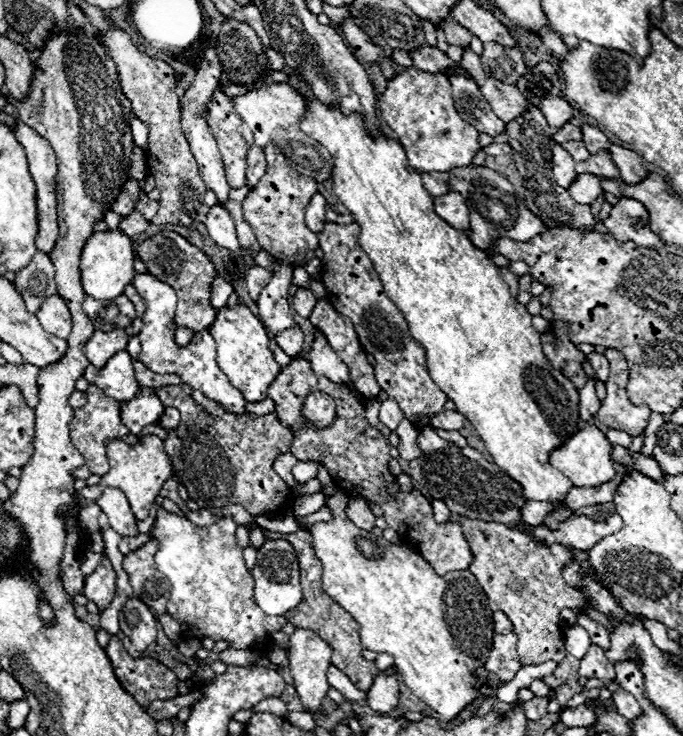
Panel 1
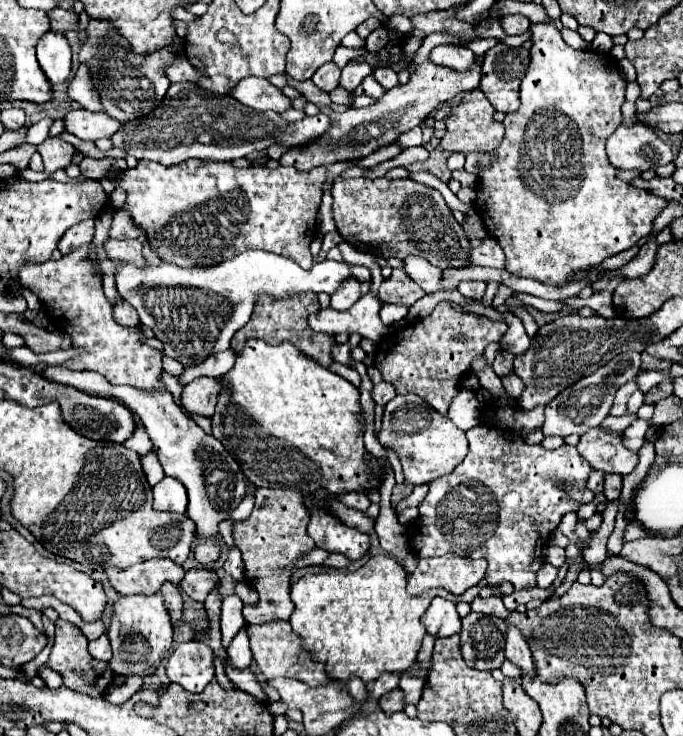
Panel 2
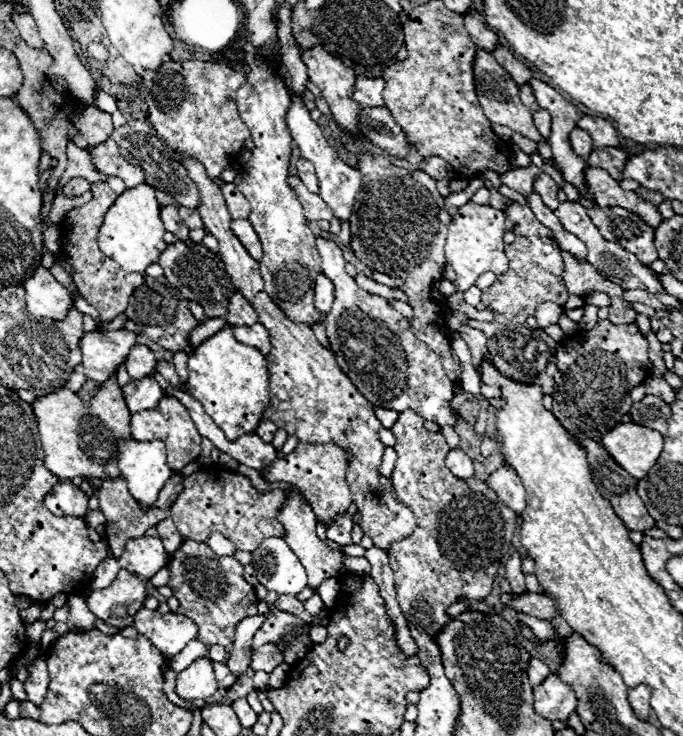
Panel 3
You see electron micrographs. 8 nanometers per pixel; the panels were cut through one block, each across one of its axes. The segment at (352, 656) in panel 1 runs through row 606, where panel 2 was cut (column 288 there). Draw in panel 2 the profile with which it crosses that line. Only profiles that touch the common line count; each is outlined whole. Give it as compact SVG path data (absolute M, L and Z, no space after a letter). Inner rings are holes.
M304 292L300 296L288 296L286 300L276 300L274 296L260 296L260 300L256 300L256 304L254 304L254 312L252 312L250 322L234 334L234 338L232 338L232 350L240 352L240 348L244 348L244 340L250 340L250 338L266 340L268 344L292 342L292 344L296 344L296 348L304 356L308 356L308 358L316 360L320 366L328 368L334 362L332 356L330 356L330 350L336 344L336 340L330 334L312 332L312 328L306 322L308 314L318 312L318 310L320 310L318 296L312 294L312 292Z

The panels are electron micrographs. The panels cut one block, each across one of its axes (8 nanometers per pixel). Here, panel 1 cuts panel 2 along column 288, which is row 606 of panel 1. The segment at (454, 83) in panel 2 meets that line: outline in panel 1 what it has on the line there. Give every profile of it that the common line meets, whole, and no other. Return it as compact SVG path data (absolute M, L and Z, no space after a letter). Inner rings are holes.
M152 538L138 550L124 556L122 566L130 578L130 584L138 600L142 600L154 614L166 614L170 586L166 576L160 574L154 564L156 550L158 550L158 540Z

